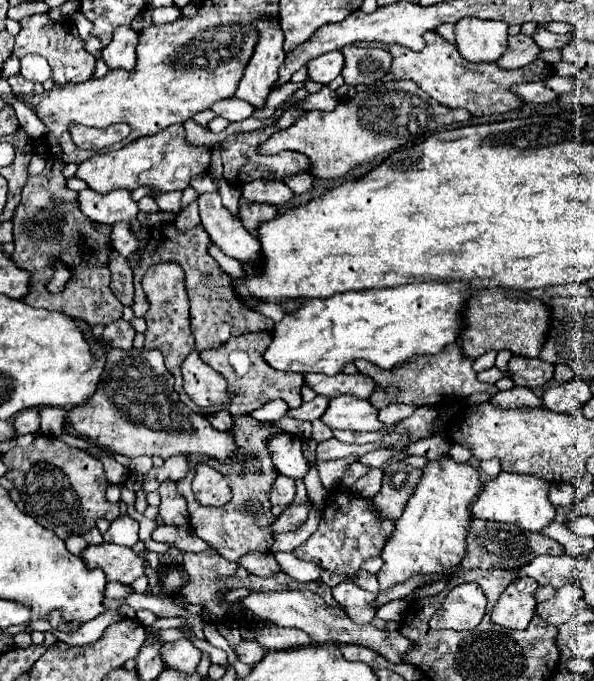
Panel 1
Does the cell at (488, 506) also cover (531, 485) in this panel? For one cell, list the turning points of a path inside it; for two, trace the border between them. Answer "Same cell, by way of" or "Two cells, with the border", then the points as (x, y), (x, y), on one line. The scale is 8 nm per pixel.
Same cell, by way of (510, 496)

